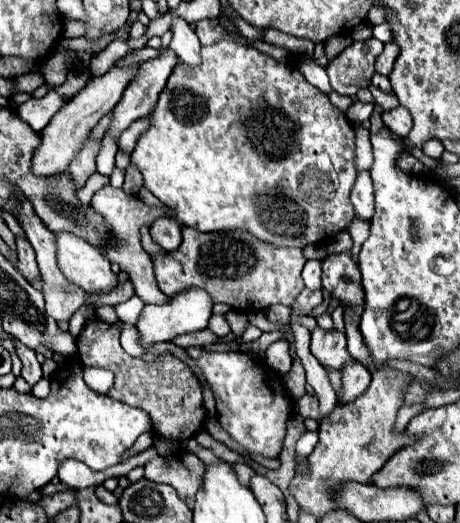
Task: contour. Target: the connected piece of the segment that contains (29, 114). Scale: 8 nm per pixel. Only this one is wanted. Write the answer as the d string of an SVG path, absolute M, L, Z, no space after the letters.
M48 92L42 100L28 100L24 102L24 106L18 106L18 116L34 130L40 132L48 126L48 122L52 120L52 116L66 106L68 98L58 94L58 92Z

